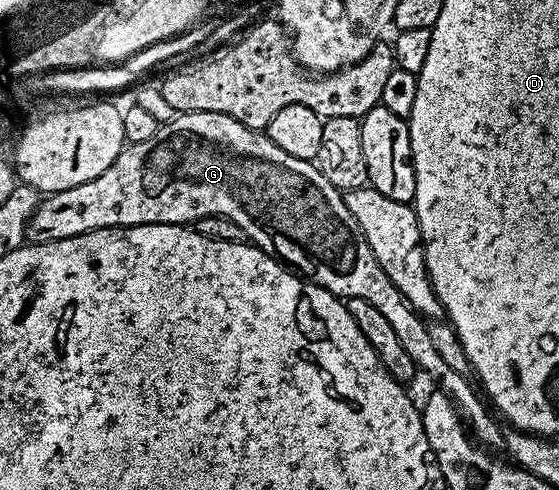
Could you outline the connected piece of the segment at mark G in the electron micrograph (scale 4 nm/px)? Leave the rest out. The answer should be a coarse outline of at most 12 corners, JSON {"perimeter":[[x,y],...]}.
{"perimeter":[[185,111],[26,242],[229,217],[287,270],[377,305],[492,453],[505,431],[312,160]]}

